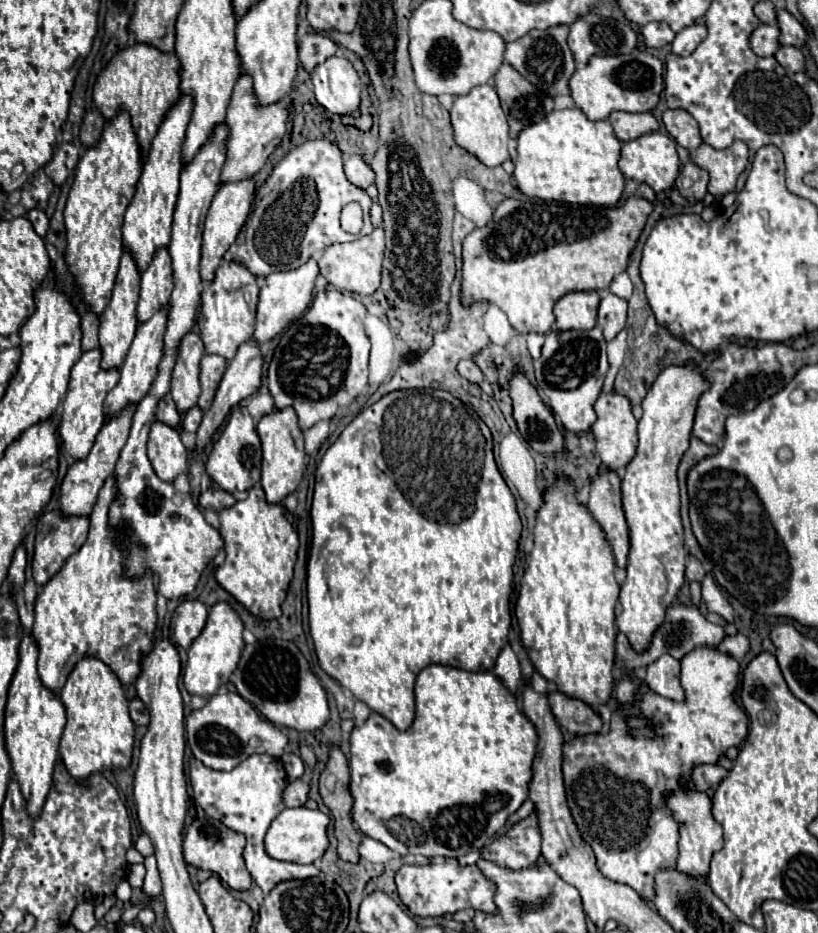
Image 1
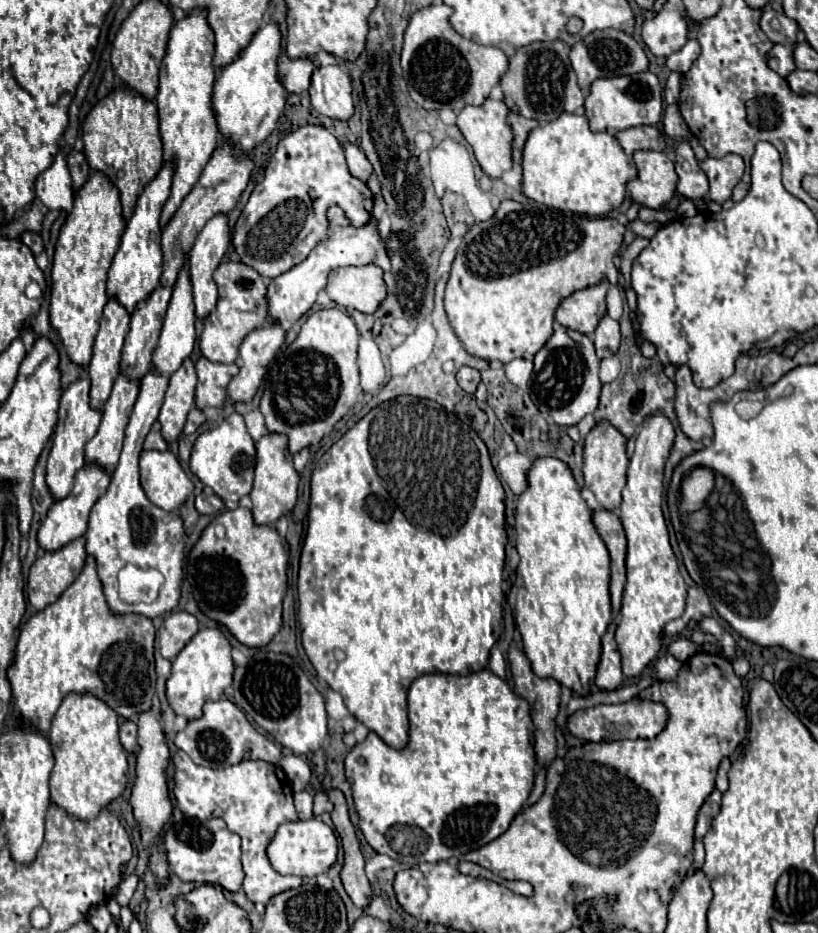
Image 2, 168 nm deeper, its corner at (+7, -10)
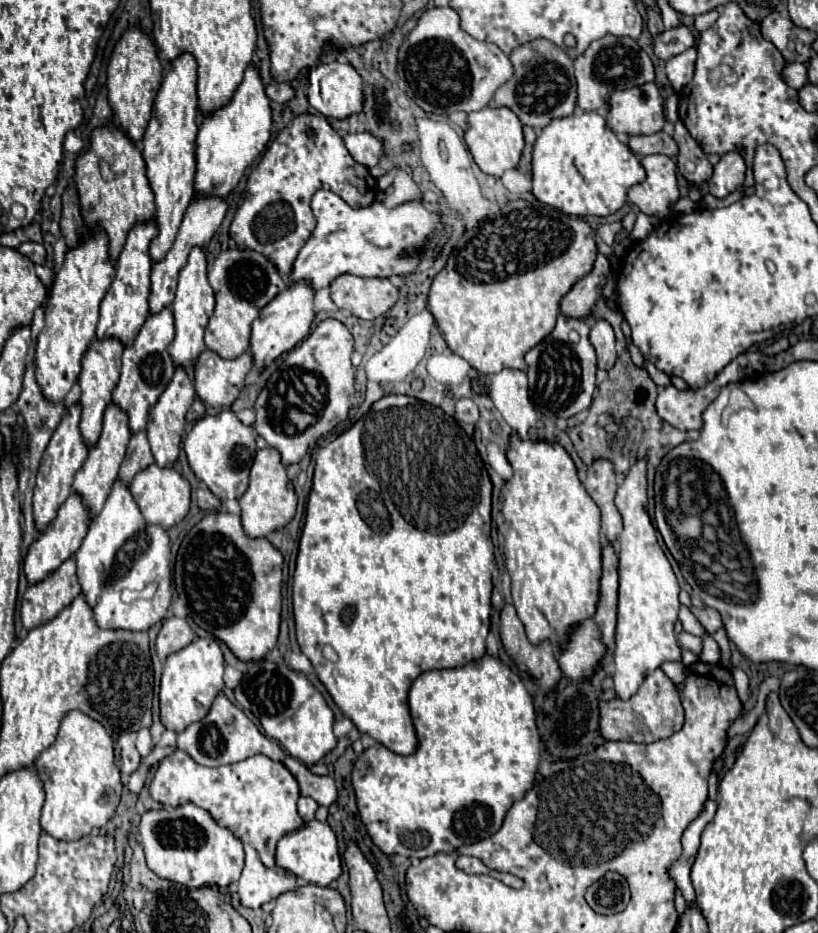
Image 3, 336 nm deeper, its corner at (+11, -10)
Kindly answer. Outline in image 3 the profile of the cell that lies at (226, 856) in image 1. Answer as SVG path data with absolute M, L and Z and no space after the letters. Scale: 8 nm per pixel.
M192 803L180 805L176 809L146 811L142 815L142 821L140 821L140 837L142 837L148 867L162 879L180 883L180 885L190 887L190 889L204 887L204 885L228 887L230 883L240 879L240 873L244 867L244 851L242 851L240 839L230 829L218 825L216 819L208 811L204 811Z

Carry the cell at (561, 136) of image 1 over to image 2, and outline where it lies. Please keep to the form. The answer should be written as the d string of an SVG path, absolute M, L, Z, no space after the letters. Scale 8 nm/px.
M564 113L528 135L522 169L522 191L526 197L546 207L588 217L600 217L620 207L626 195L626 183L638 175L634 159L624 153L612 133L590 131L586 115L574 113Z

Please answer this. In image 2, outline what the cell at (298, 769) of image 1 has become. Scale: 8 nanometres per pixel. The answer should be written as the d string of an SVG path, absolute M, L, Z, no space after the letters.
M286 753L278 767L284 769L284 773L288 775L288 779L292 781L292 787L294 791L304 791L310 783L310 777L312 777L312 771L310 771L310 765L300 757L300 755L294 755L294 753Z

